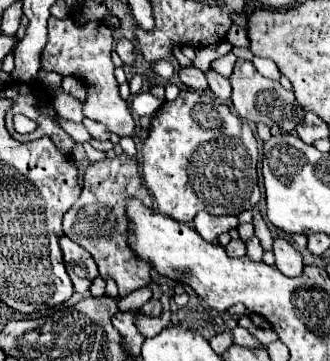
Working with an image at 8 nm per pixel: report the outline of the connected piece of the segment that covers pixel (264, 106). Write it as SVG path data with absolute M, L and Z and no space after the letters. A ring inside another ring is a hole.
M236 60L234 72L230 76L230 84L232 84L232 104L234 110L238 112L240 118L248 120L248 122L262 122L266 126L282 126L284 130L292 132L292 128L296 124L302 122L304 118L304 110L300 106L296 106L298 102L288 102L282 98L282 86L280 82L268 80L262 74L258 74L258 70L254 68L254 64L250 60Z

